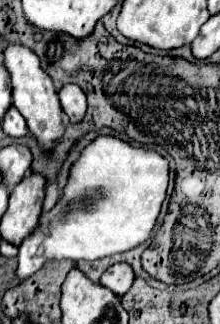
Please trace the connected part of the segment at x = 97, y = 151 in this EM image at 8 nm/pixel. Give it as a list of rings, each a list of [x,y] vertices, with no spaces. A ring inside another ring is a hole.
[[[97,135],[71,165],[63,195],[51,211],[43,211],[39,225],[19,245],[19,279],[33,275],[47,261],[95,261],[107,255],[125,253],[147,241],[157,225],[169,187],[169,161],[153,149],[119,139]]]

